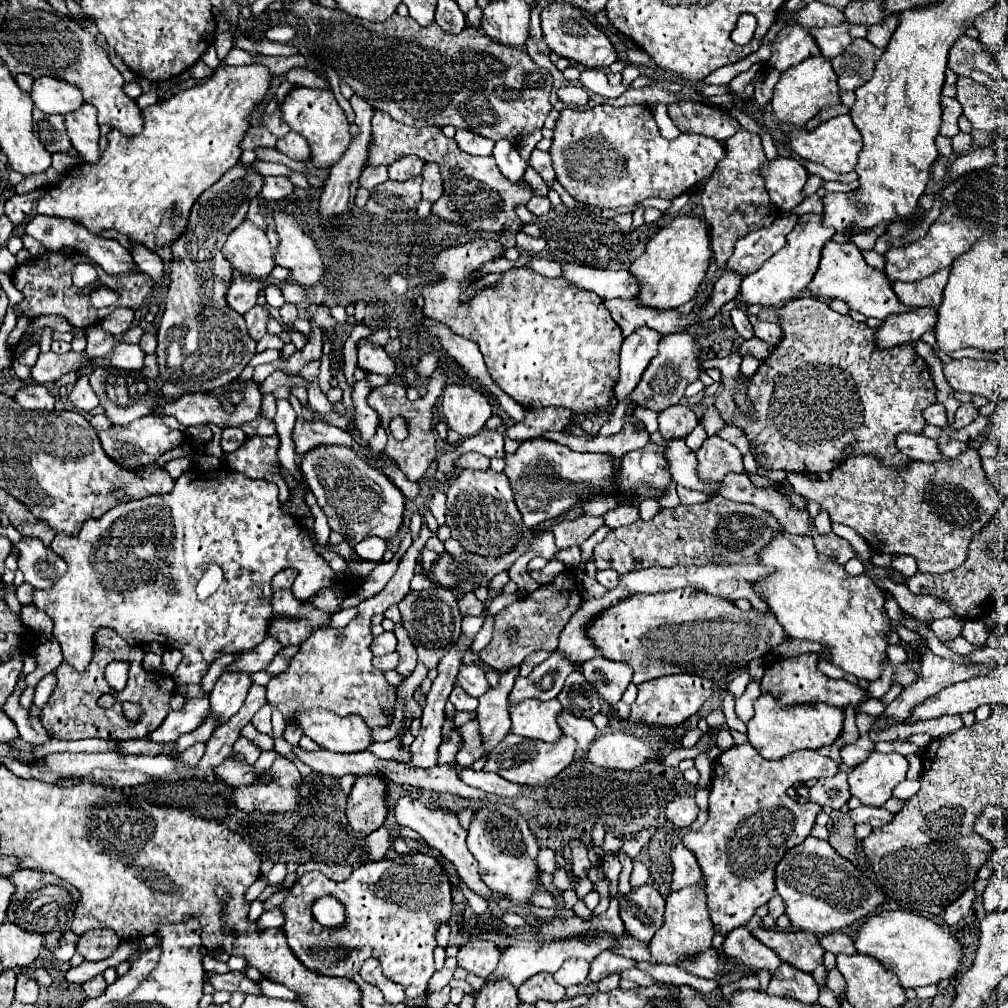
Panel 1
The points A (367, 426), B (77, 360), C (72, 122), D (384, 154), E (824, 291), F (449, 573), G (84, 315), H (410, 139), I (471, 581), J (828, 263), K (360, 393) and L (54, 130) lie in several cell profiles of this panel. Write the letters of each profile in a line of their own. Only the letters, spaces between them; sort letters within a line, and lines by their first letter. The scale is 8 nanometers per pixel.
A K
B
C
D H
E J
F I
G
L

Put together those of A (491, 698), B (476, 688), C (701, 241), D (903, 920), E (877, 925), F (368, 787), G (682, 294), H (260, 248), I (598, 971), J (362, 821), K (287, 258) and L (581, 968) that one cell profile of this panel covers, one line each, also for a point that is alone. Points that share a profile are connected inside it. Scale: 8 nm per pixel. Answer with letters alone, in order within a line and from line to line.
A
B
C G
D E
F J
H
I
K
L

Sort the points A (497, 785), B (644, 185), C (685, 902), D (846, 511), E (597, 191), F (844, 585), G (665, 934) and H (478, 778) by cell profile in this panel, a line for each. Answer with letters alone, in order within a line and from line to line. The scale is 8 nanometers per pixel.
A H
B E
C G
D
F

